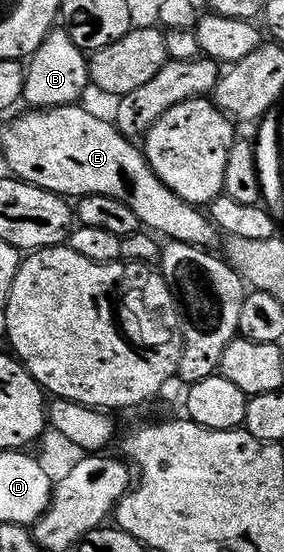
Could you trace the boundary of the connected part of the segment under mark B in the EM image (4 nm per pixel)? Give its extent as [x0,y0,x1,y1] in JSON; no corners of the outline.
[22,26,89,110]

